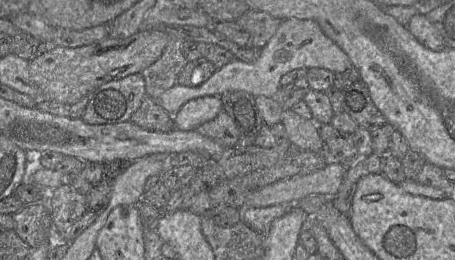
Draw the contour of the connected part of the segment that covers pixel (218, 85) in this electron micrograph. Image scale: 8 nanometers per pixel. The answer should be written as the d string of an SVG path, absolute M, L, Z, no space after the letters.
M309 19L282 20L269 42L259 50L256 60L247 63L233 59L223 67L216 69L213 75L199 86L174 85L157 99L158 103L170 115L175 115L188 101L205 96L218 96L229 91L244 91L254 97L274 97L281 87L282 76L295 69L324 68L334 73L343 72L351 66L348 55L329 37L320 25Z

